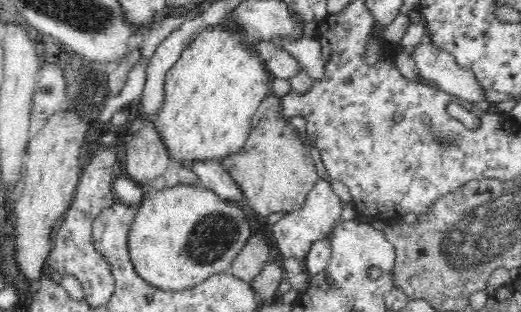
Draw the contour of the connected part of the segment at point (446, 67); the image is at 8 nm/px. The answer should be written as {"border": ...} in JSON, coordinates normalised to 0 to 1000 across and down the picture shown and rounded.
{"border":[[[829,138],[806,141],[795,176],[804,237],[852,295],[898,330],[935,330],[933,282],[916,237],[877,199],[877,183]]]}

